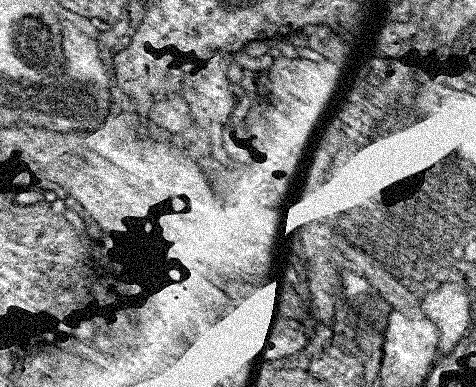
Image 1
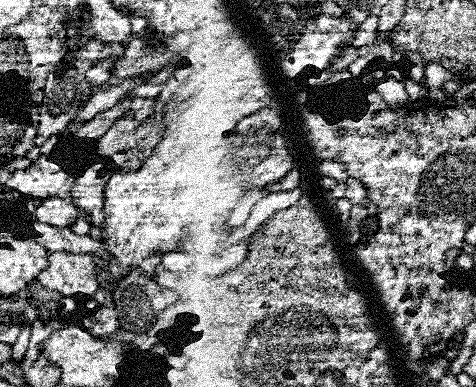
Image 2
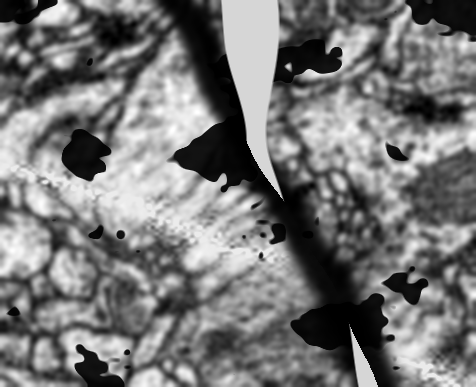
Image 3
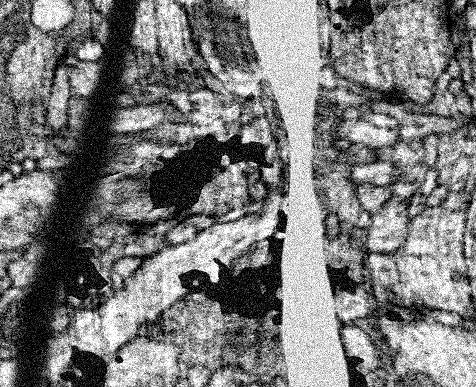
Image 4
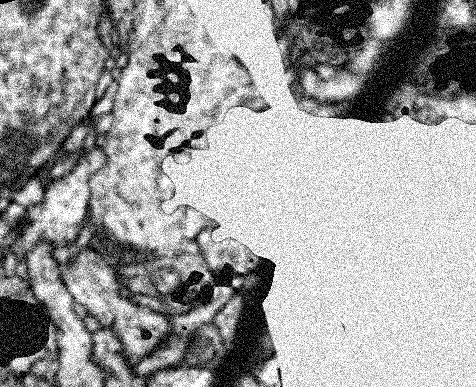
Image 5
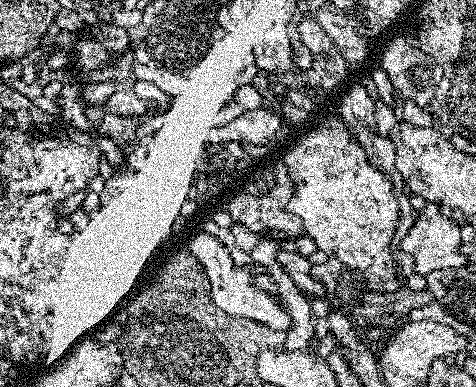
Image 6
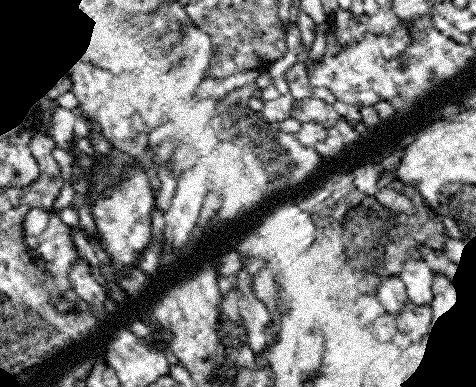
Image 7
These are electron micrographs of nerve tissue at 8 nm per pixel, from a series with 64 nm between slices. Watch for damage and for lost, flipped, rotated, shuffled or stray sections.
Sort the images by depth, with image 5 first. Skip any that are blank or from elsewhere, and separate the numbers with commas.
5, 1, 3, 2, 6, 7, 4

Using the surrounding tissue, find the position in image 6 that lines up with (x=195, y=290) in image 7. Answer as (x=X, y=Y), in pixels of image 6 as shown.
(x=342, y=242)

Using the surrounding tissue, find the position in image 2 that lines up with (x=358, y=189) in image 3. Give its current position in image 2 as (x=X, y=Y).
(x=360, y=178)

